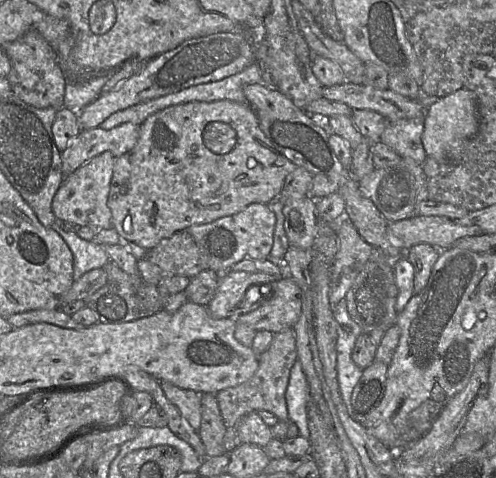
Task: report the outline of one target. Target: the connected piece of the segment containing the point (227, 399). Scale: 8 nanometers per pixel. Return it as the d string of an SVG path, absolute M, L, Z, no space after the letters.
M293 327L274 334L269 348L260 354L259 367L256 373L246 382L215 394L220 413L226 428L224 447L226 453L232 452L239 444L236 425L241 418L253 411L266 410L272 412L280 421L289 422L288 408L285 399L290 371L298 360L296 337Z

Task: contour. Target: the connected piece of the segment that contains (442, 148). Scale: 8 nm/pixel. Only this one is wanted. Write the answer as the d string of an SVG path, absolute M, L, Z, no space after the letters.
M461 88L426 108L421 136L424 151L428 157L443 160L446 154L464 141L473 137L479 129L478 100L476 94Z

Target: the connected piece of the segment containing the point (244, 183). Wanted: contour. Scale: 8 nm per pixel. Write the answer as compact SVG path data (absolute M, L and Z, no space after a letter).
M230 100L215 102L189 102L171 106L149 116L140 125L138 141L133 149L115 158L113 177L108 195L108 207L112 213L112 227L118 232L122 243L134 243L146 251L155 248L163 239L185 231L198 224L208 224L219 218L242 211L253 203L269 204L280 195L287 175L296 165L279 152L259 127L255 111L248 103L237 103Z

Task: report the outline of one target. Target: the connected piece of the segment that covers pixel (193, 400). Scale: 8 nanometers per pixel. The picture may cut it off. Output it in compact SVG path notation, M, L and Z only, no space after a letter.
M158 381L167 399L177 407L181 415L198 432L201 425L202 393L183 389L167 381Z

